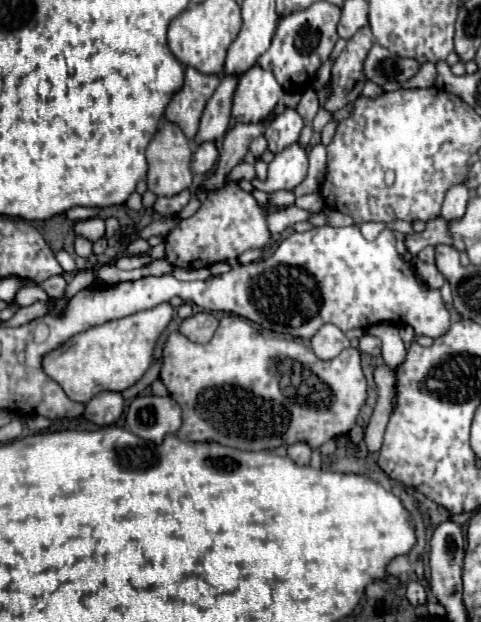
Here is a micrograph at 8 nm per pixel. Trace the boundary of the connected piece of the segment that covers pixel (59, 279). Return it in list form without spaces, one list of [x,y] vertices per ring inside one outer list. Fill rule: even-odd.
[[[52,276],[52,278],[48,278],[46,282],[42,282],[40,286],[42,286],[44,292],[48,294],[48,298],[54,302],[54,300],[60,300],[60,298],[64,296],[68,284],[66,284],[64,276]]]

